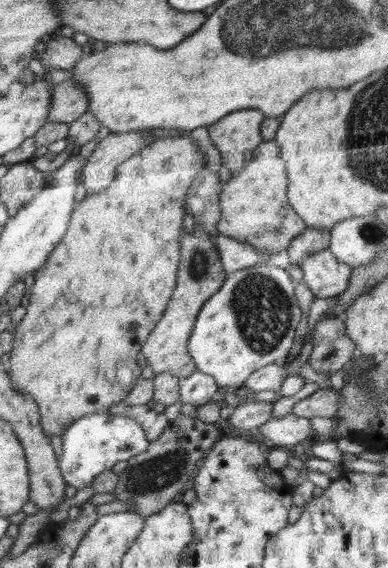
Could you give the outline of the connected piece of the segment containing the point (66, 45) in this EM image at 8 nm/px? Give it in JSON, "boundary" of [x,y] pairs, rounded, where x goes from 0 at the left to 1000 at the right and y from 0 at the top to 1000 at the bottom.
{"boundary":[[[137,65],[108,85],[101,104],[106,113],[124,120],[124,114],[183,121],[201,113],[214,97],[214,81],[193,76],[183,65]]]}

